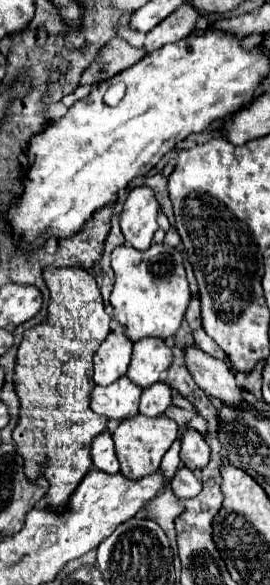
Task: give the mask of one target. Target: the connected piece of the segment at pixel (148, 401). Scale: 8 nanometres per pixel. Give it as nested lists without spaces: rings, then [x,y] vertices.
[[[158,381],[142,391],[140,413],[144,413],[146,417],[158,417],[168,409],[170,403],[172,403],[172,387]]]

